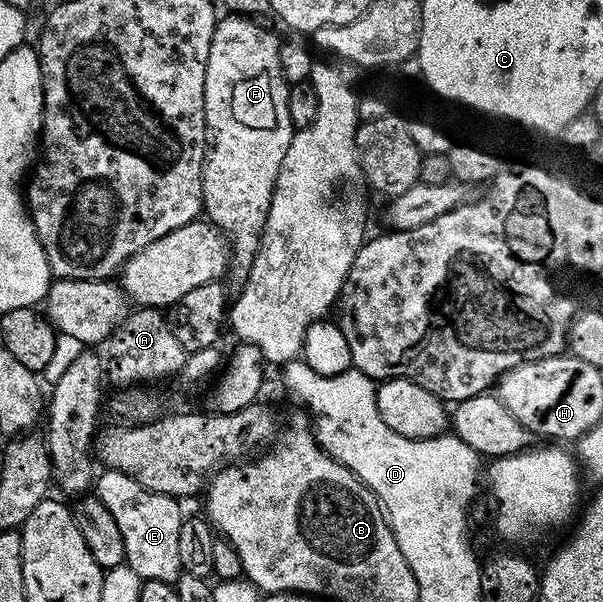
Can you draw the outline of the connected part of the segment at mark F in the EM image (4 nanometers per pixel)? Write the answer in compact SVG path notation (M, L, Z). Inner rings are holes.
M223 17L215 23L205 68L207 145L203 156L203 210L206 217L227 235L235 274L239 280L243 280L259 251L259 239L263 237L263 227L267 224L267 213L275 194L277 176L289 152L293 127L287 103L289 83L281 72L280 35L275 35L269 27L263 26L267 24L253 18Z

